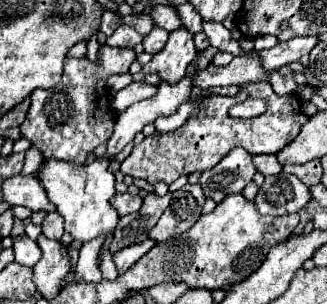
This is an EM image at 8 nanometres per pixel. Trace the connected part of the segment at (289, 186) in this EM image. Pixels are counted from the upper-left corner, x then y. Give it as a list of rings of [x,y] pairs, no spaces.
[[[278,173],[266,177],[254,203],[262,215],[298,213],[310,201],[308,187],[294,175]]]

